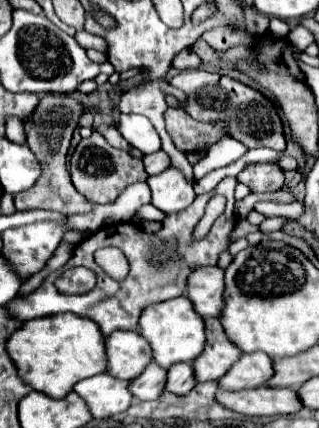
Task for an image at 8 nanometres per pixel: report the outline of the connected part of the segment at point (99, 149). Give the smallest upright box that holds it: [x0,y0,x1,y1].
[69,131,147,203]

